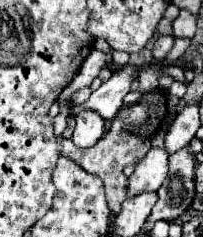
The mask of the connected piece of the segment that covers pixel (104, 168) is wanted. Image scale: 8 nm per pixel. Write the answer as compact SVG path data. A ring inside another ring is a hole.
M114 120L111 124L111 132L107 136L103 136L99 140L99 144L95 144L95 148L75 148L75 144L71 144L71 140L63 140L61 142L61 154L69 160L73 160L77 166L81 166L85 172L95 174L103 180L105 184L105 194L107 194L107 202L111 208L111 218L117 216L123 200L127 198L127 178L123 176L123 168L129 164L137 164L147 152L149 152L149 140L141 138L137 134L129 131L129 126L121 121Z

